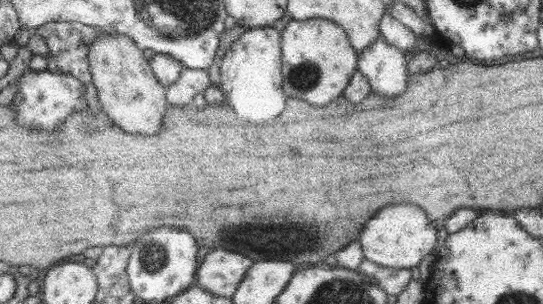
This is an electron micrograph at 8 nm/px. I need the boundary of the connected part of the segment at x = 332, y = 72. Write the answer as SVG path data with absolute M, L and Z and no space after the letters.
M295 20L284 30L284 82L289 96L329 106L343 96L360 71L360 53L348 32L333 20Z

